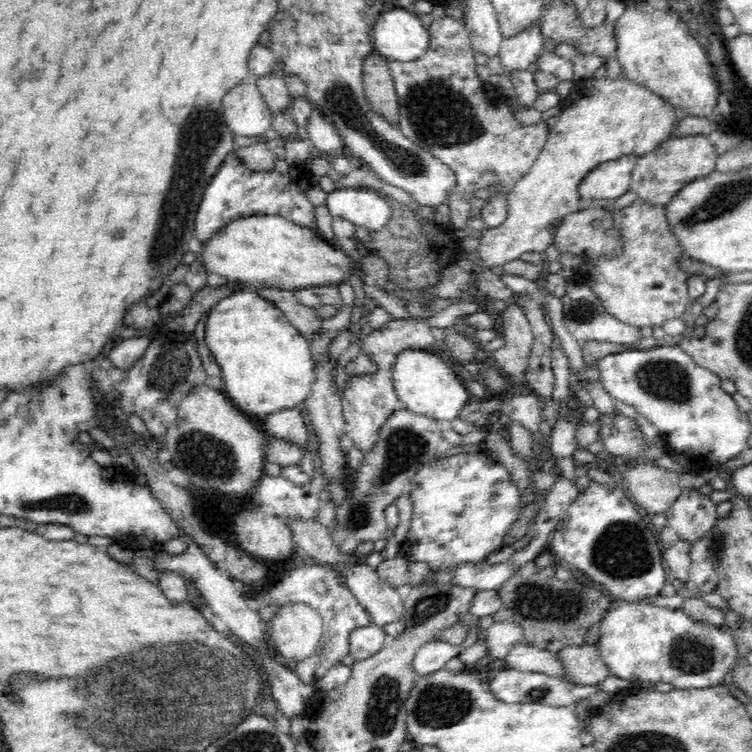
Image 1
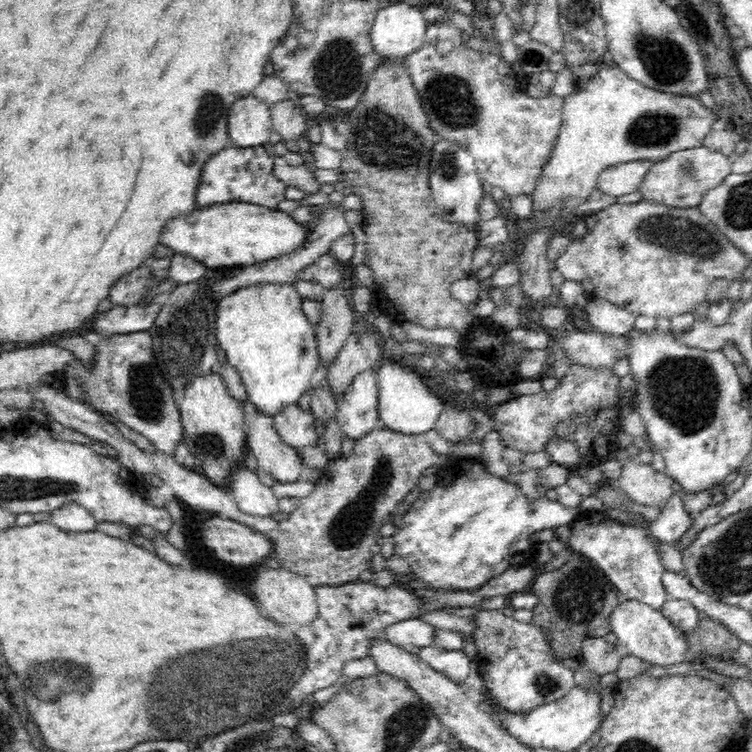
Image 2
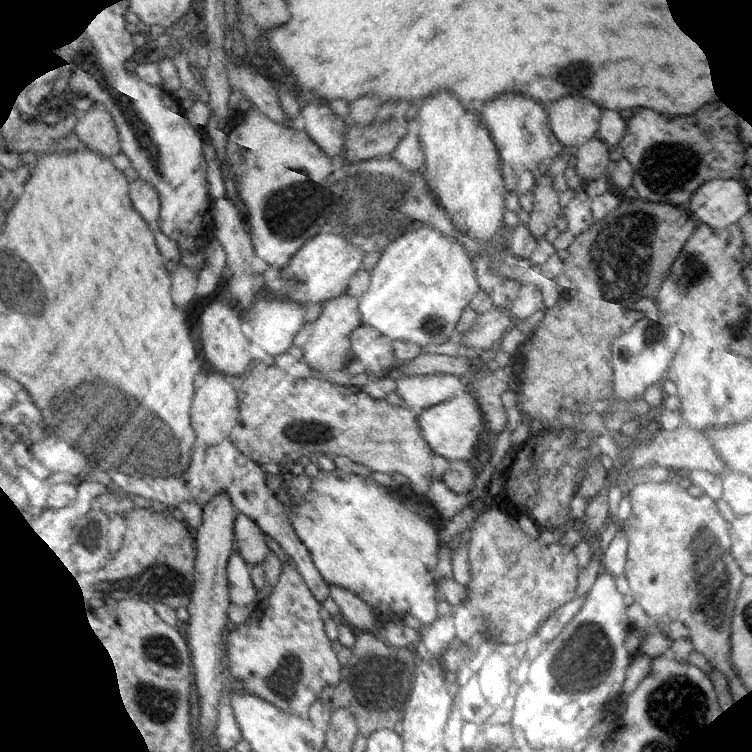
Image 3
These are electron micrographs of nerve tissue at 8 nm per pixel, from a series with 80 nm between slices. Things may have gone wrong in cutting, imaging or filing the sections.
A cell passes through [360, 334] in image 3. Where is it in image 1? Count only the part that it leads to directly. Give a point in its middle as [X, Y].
[291, 424]

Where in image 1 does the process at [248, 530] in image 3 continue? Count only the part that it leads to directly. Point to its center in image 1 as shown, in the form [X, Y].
[363, 643]

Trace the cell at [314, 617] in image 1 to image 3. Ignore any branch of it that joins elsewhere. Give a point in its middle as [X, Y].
[215, 413]

